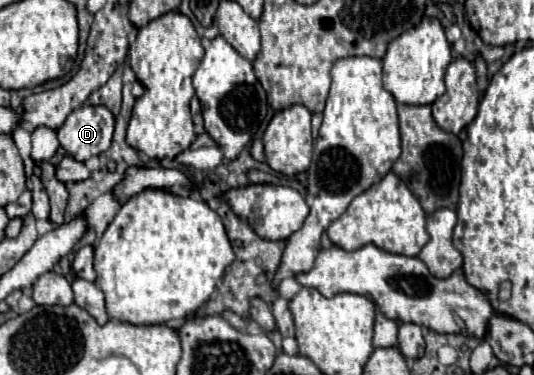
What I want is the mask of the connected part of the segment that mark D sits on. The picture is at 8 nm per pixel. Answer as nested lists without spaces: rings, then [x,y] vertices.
[[[82,106],[56,130],[60,146],[78,162],[86,162],[110,148],[114,116],[106,106]]]

